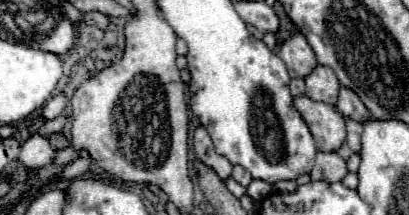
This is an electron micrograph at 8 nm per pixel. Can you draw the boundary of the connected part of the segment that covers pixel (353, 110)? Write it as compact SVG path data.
M340 89L340 99L338 99L338 103L336 103L336 109L344 115L344 117L348 117L348 119L352 119L352 121L356 121L356 123L366 123L366 121L370 121L370 113L368 113L368 109L364 107L364 103L360 101L360 97L356 97L356 93L352 93L350 89Z

